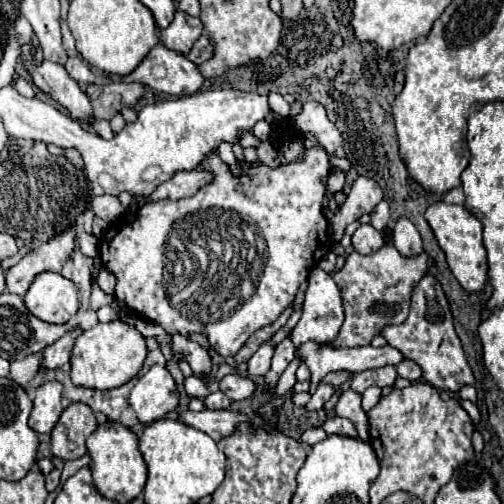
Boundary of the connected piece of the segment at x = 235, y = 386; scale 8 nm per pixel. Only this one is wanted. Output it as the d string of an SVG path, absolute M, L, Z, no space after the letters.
M229 374L221 380L219 388L231 398L231 400L245 400L251 398L257 390L257 384L249 378L249 376L241 376L241 374Z

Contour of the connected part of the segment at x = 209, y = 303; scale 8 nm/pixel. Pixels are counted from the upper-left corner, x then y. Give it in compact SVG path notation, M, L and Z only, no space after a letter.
M305 150L305 160L303 162L295 162L295 164L287 164L287 166L279 166L275 170L267 168L265 164L259 164L257 168L251 168L251 176L241 176L241 178L233 178L233 174L229 172L229 168L219 160L217 152L215 156L211 156L211 160L207 160L207 164L201 164L203 170L211 170L215 174L215 182L203 186L197 194L189 196L189 198L181 198L181 200L159 200L153 204L145 204L135 212L127 212L123 216L119 216L115 222L111 222L107 234L101 238L99 244L99 256L103 266L117 278L117 286L115 286L115 298L121 300L129 312L149 320L149 322L157 322L165 328L165 332L169 334L183 334L189 336L193 332L199 332L203 336L209 338L211 346L221 354L221 356L235 356L239 352L239 348L247 342L247 338L261 330L263 326L273 324L279 314L293 302L301 282L309 276L311 268L331 250L331 238L327 232L327 218L323 214L323 184L321 178L329 174L331 166L327 160L327 154L323 150Z

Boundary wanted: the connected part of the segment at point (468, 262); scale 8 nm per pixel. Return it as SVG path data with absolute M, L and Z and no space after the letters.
M437 202L427 208L425 218L435 232L435 238L439 246L443 248L447 256L447 264L453 272L453 276L459 280L459 284L467 292L479 292L487 286L489 282L489 266L487 266L487 254L481 242L481 222L465 210L461 204L447 204L447 202Z

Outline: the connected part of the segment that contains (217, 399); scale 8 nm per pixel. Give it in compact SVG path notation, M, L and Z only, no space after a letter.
M213 392L207 398L203 398L203 404L209 410L227 410L231 406L231 400L223 392Z

